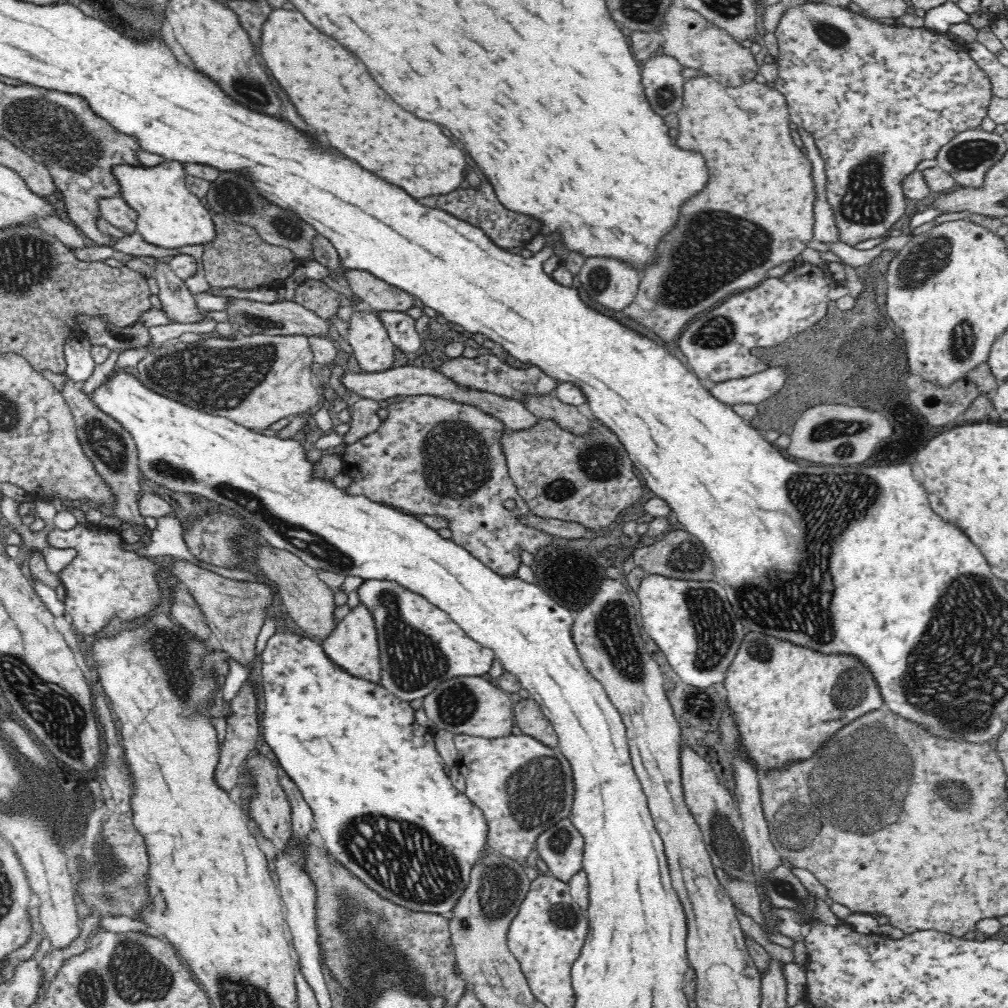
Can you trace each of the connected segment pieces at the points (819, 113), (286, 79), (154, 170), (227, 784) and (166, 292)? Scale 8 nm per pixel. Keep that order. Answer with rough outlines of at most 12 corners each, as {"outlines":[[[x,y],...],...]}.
{"outlines":[[[792,5],[775,89],[826,162],[840,241],[992,83],[946,33]],[[274,9],[261,50],[316,134],[416,200],[464,152],[360,58]],[[181,162],[115,166],[146,244],[206,246],[218,234]],[[247,679],[232,703],[214,772],[216,786],[239,785],[258,738],[254,682]],[[164,260],[153,267],[162,312],[170,322],[198,324],[204,314],[185,280]]]}

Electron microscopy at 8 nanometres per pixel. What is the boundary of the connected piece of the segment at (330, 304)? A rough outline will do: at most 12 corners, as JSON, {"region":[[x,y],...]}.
{"region":[[316,280],[294,296],[323,319],[337,314],[340,293]]}

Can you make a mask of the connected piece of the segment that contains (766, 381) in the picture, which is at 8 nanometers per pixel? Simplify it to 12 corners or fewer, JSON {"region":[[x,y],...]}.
{"region":[[786,368],[714,383],[707,391],[726,406],[760,404],[777,393]]}

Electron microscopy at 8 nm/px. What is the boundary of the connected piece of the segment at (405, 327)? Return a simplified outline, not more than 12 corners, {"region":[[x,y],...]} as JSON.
{"region":[[376,311],[389,340],[416,352],[422,338],[407,311]]}

